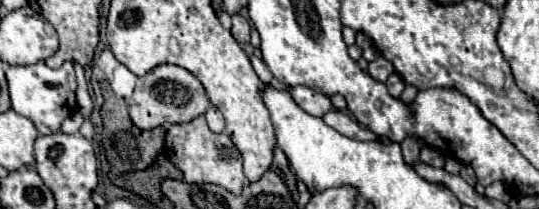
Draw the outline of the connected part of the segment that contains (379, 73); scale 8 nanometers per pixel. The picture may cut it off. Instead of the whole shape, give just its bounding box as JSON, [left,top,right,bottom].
[369,58,393,80]

